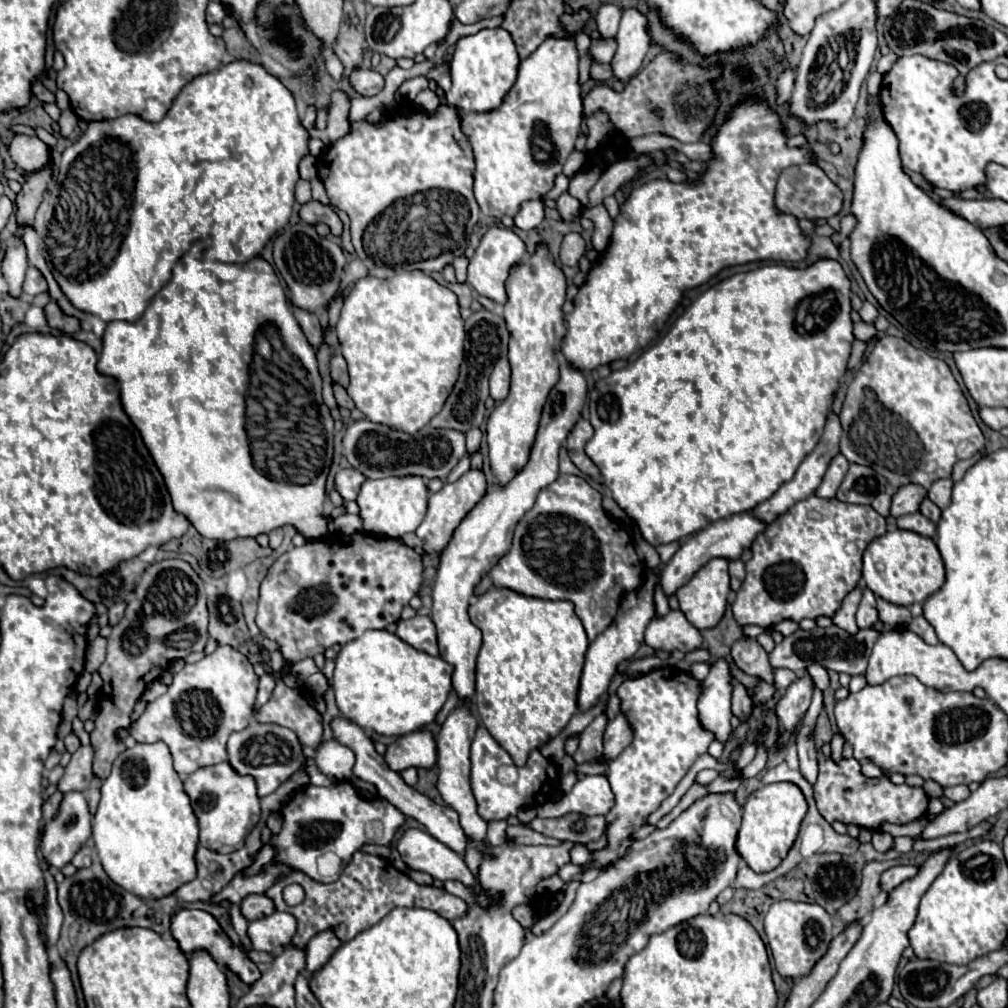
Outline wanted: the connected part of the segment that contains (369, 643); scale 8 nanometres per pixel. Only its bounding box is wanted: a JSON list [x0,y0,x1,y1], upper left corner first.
[332,631,452,737]

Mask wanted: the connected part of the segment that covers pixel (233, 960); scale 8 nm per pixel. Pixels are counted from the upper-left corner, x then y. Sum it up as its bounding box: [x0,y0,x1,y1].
[170,909,260,985]

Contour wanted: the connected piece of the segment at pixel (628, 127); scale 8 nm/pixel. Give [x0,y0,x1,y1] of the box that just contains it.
[584,51,720,143]

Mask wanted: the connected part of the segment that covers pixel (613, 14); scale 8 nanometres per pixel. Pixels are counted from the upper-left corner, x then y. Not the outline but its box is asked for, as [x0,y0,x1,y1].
[596,5,620,39]

